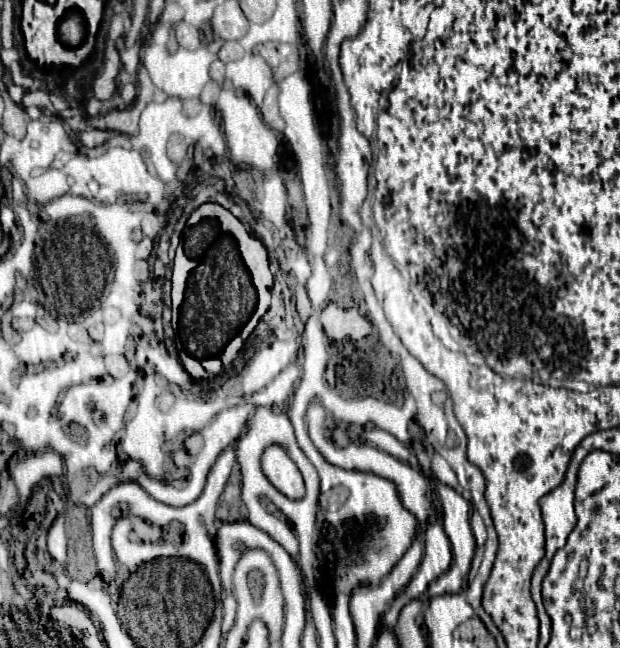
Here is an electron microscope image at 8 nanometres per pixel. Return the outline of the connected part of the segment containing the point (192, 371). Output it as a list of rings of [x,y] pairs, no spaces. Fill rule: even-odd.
[[[182,352],[182,366],[186,368],[186,372],[192,376],[192,378],[202,378],[206,376],[204,374],[204,368],[198,364],[198,360],[194,360],[194,356],[186,356],[186,352]]]

